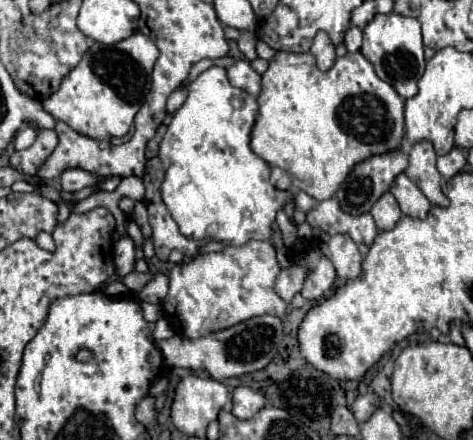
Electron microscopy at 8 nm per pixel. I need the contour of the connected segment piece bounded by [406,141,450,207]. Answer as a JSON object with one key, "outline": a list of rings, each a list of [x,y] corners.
{"outline":[[[422,141],[412,147],[406,175],[414,179],[414,183],[422,189],[422,193],[430,199],[432,205],[438,205],[438,207],[450,205],[446,195],[442,193],[442,177],[436,169],[436,153],[430,141]]]}

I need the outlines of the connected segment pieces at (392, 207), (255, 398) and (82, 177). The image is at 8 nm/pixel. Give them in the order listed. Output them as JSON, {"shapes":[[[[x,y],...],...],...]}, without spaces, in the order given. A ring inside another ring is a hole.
{"shapes":[[[[390,193],[382,195],[382,199],[378,199],[378,203],[372,207],[370,213],[372,213],[372,217],[376,221],[376,227],[380,231],[390,231],[398,223],[398,219],[402,217],[400,207]]],[[[236,387],[232,403],[234,403],[232,413],[238,419],[252,419],[262,407],[266,407],[268,401],[266,401],[264,395],[252,391],[250,387]]],[[[66,169],[60,175],[62,191],[80,191],[84,187],[92,187],[96,183],[96,175],[84,171],[84,169]]]]}

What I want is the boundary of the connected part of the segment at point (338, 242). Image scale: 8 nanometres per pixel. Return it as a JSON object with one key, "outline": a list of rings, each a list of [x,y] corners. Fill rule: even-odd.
{"outline":[[[334,235],[326,243],[328,259],[334,263],[336,273],[342,281],[352,281],[362,271],[362,255],[356,243],[348,235]]]}

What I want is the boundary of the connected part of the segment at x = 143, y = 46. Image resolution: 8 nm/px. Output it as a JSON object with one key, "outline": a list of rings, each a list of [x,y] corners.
{"outline":[[[140,31],[114,45],[94,43],[78,67],[66,75],[60,89],[42,101],[42,107],[56,121],[64,121],[76,133],[90,139],[108,141],[112,137],[124,137],[130,131],[134,115],[142,107],[142,101],[150,89],[150,75],[156,59],[156,43]]]}

